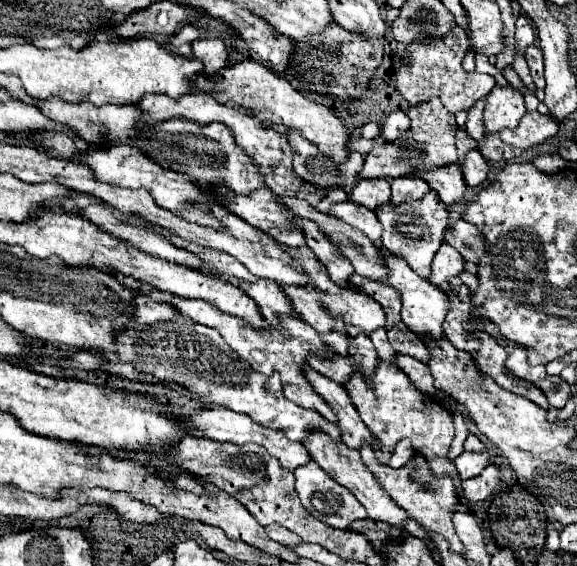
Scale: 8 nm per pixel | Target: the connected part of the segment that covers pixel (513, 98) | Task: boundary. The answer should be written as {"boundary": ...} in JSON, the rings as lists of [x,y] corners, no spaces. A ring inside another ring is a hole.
{"boundary":[[[494,86],[488,94],[488,102],[484,108],[484,128],[486,132],[500,132],[506,128],[514,130],[524,114],[526,104],[524,96],[518,90],[514,90],[512,86]]]}

